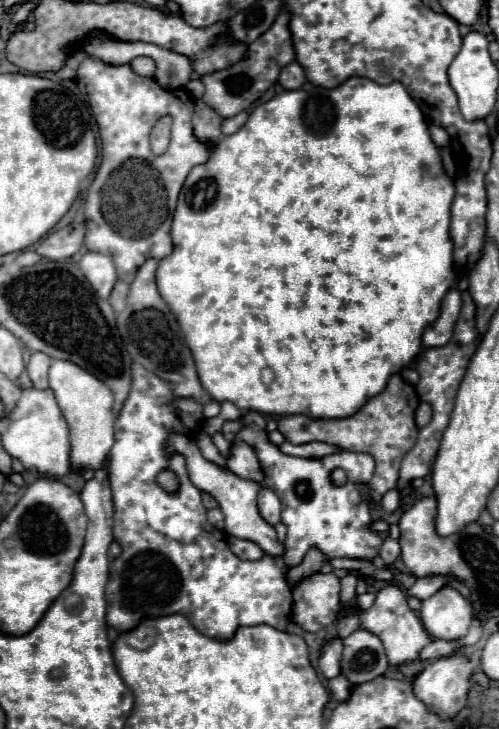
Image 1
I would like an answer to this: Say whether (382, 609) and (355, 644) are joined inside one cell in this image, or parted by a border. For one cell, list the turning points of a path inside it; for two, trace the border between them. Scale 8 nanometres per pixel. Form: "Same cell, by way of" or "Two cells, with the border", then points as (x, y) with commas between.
Two cells, with the border (342, 639), (347, 638), (347, 636), (350, 636), (358, 629), (372, 632), (383, 643), (390, 665)

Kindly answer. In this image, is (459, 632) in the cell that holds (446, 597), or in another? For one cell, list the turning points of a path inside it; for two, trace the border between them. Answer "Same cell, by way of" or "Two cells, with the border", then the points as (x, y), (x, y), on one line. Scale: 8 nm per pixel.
Same cell, by way of (450, 615)

